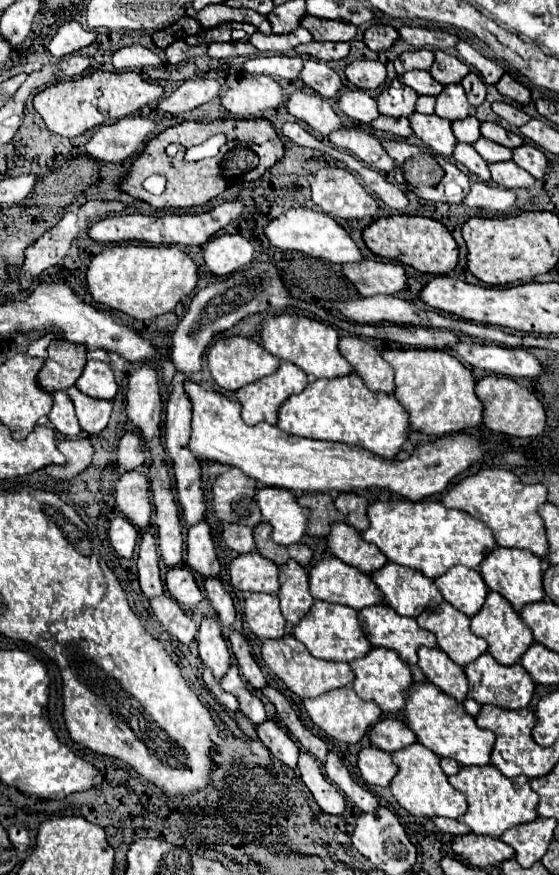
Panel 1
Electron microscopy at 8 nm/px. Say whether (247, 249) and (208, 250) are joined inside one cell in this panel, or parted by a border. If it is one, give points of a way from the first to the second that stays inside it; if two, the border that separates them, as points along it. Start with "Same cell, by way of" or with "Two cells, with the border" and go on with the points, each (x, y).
Same cell, by way of (227, 244)

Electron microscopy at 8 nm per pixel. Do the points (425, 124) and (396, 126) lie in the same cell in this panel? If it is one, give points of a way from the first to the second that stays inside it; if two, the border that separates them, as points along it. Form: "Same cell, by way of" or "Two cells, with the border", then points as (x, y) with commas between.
Two cells, with the border (408, 118), (409, 125), (411, 126), (411, 129), (413, 130), (414, 134)

